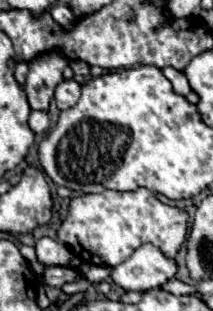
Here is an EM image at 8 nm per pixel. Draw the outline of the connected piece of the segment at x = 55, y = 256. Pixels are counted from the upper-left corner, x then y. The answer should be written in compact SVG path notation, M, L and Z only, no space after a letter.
M42 237L40 241L36 241L34 249L36 249L38 261L44 267L52 267L52 265L66 267L72 259L72 253L68 251L68 247L56 239L50 239L50 237Z

